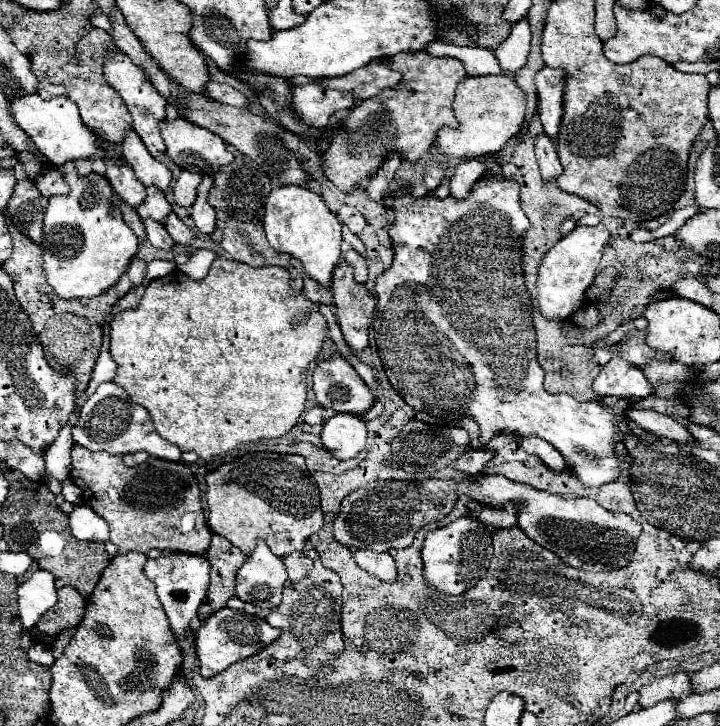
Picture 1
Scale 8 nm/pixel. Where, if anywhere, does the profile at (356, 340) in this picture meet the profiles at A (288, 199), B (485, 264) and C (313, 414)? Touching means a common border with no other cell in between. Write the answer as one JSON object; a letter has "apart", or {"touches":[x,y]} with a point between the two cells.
{"A":{"touches":[332,272]},"B":{"touches":[373,316]},"C":"apart"}

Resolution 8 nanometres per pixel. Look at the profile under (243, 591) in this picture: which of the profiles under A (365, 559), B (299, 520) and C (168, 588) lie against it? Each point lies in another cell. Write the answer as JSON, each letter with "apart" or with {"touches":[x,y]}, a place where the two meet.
{"A":"apart","B":{"touches":[268,548]},"C":"apart"}

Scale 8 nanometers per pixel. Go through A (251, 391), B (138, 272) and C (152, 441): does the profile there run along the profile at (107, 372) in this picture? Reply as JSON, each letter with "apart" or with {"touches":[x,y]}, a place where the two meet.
{"A":{"touches":[116,367]},"B":"apart","C":{"touches":[94,393]}}

